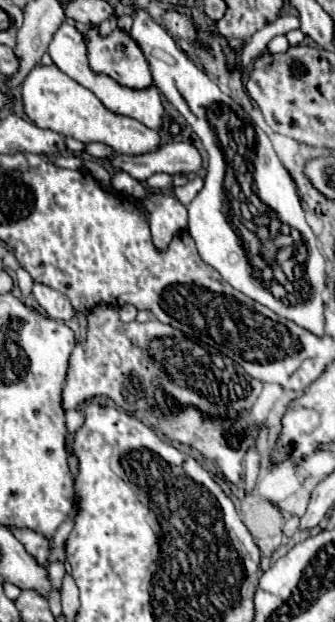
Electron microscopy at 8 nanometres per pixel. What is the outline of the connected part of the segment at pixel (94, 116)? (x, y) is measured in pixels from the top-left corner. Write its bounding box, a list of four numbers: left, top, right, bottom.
[23,65,159,155]

